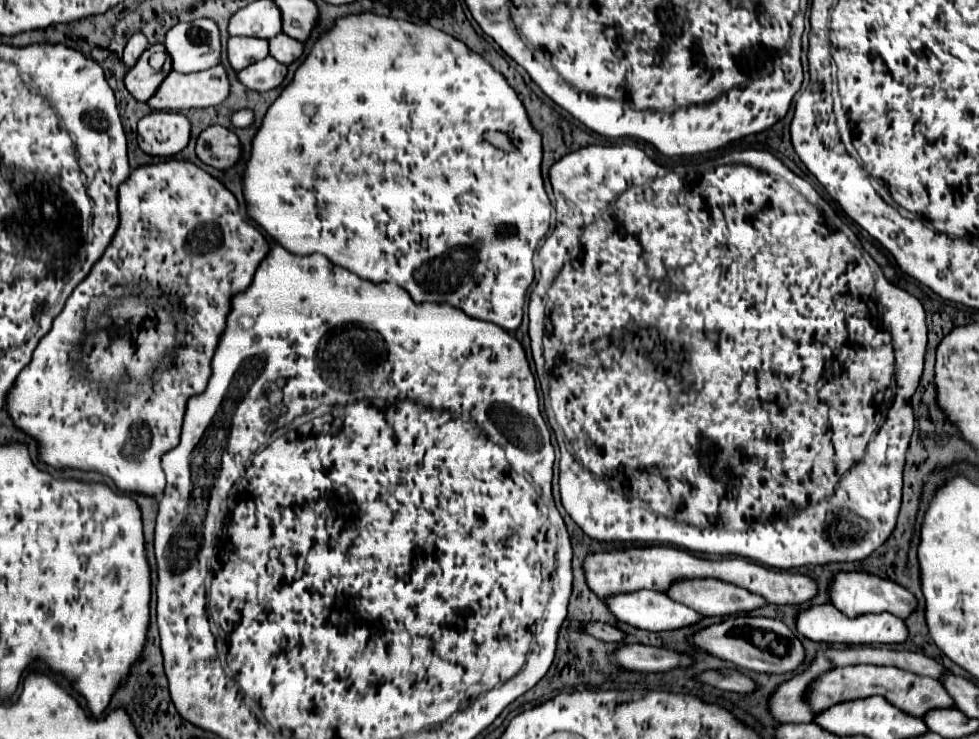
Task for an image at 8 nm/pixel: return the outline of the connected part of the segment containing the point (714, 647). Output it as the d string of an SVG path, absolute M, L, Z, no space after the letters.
M737 617L727 619L719 625L711 625L701 633L691 637L691 643L697 649L705 649L707 653L745 667L757 673L791 673L805 661L803 643L795 637L795 633L779 619L767 617Z

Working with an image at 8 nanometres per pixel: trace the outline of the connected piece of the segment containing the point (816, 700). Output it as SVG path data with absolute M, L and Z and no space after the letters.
M877 665L835 667L809 687L809 701L817 713L821 713L837 703L867 699L873 695L885 697L891 705L899 707L901 711L905 711L913 717L923 717L923 715L927 715L927 711L933 711L933 709L955 707L955 701L949 697L949 693L945 691L945 687L939 681L935 681L931 677L901 671L897 667L877 667Z

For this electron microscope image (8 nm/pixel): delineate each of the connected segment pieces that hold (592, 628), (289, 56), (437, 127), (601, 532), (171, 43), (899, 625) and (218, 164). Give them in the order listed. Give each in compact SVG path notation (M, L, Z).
M585 623L585 627L583 627L589 635L593 635L593 637L597 637L597 639L601 639L601 641L611 641L611 643L621 643L627 635L625 635L625 631L621 631L621 629L617 629L617 627L611 627L611 625L607 625L607 623Z
M283 33L273 37L273 39L269 39L271 57L275 57L277 61L287 63L287 65L303 55L303 47L305 45L301 41L295 41L295 39L291 39L289 35L283 35Z
M359 13L337 19L335 29L321 35L303 65L295 71L293 83L287 85L279 99L269 107L263 125L253 139L253 153L243 173L243 189L247 213L287 251L295 255L321 253L335 265L341 265L363 279L373 283L387 281L403 287L419 303L451 303L469 317L491 321L513 333L521 325L525 291L533 283L533 253L549 229L551 201L541 179L541 155L541 135L533 131L523 103L505 77L481 55L471 51L459 39L429 25L415 25L375 13Z
M623 144L613 145L613 147L589 145L579 151L567 153L563 155L563 159L559 159L559 163L553 163L549 169L549 179L551 179L553 193L555 193L557 223L555 223L553 233L545 239L545 243L539 249L539 277L541 279L537 281L531 293L531 299L535 301L531 301L527 311L528 335L531 340L532 357L537 367L537 377L541 379L541 389L543 393L549 395L549 399L545 399L545 409L549 409L549 413L555 417L555 423L563 435L563 441L559 441L561 447L565 449L559 461L561 501L563 501L565 511L583 529L583 533L599 543L675 545L679 549L707 553L707 555L737 555L737 557L745 557L745 559L751 559L751 561L757 561L757 563L763 563L775 569L795 569L803 565L863 561L877 547L881 547L897 525L897 515L901 509L901 495L903 495L901 493L903 491L903 469L905 469L907 449L909 449L915 427L911 395L915 393L919 385L923 373L925 347L927 347L927 325L925 325L925 311L923 311L921 301L915 295L907 293L905 289L899 289L897 285L889 283L885 277L879 281L879 287L877 287L875 281L882 269L862 248L860 241L854 237L856 235L853 231L845 223L843 224L835 211L829 211L829 205L823 203L823 199L807 185L810 184L808 181L797 177L789 167L783 165L781 159L771 155L769 151L747 149L747 151L737 151L721 159L715 159L711 165L705 165L705 167L691 165L691 167L685 167L685 171L669 171L667 167L661 167L653 159L649 159L649 155L635 145Z
M195 19L177 23L165 37L167 53L173 57L173 69L179 73L195 73L221 63L221 33L211 19Z
M815 605L799 613L797 629L801 635L805 635L811 641L827 643L827 645L893 645L893 643L905 643L907 641L907 625L903 619L891 615L891 613L873 613L873 615L857 615L847 617L839 613L833 605Z
M221 125L207 127L199 135L195 151L203 163L215 169L229 169L241 157L241 145L237 133Z

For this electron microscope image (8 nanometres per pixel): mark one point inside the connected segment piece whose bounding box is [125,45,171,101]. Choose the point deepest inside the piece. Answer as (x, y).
(142, 81)

